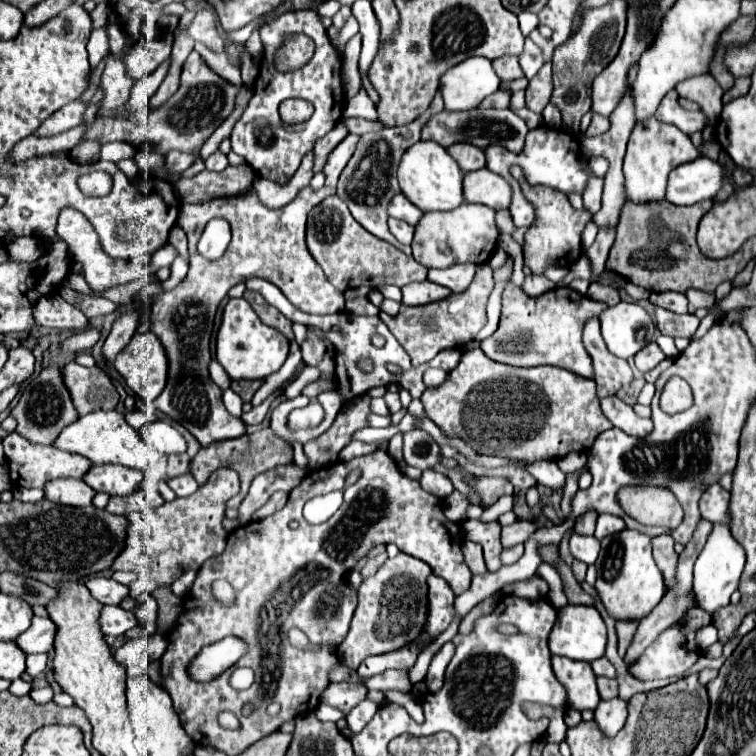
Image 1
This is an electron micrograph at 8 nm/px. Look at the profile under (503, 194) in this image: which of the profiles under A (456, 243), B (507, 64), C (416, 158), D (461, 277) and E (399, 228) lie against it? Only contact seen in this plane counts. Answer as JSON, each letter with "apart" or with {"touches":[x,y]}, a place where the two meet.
{"A":{"touches":[482,204]},"B":"apart","C":{"touches":[462,188]},"D":"apart","E":"apart"}

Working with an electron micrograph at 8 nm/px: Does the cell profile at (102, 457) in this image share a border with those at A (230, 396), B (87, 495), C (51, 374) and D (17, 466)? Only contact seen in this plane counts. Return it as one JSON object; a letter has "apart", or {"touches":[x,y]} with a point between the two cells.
{"A":"apart","B":"apart","C":{"touches":[65,428]},"D":{"touches":[73,452]}}

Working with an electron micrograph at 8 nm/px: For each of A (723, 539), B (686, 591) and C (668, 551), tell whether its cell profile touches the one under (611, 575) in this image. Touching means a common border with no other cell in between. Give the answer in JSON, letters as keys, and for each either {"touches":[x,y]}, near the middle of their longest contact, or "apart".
{"A":"apart","B":{"touches":[656,604]},"C":{"touches":[655,562]}}

